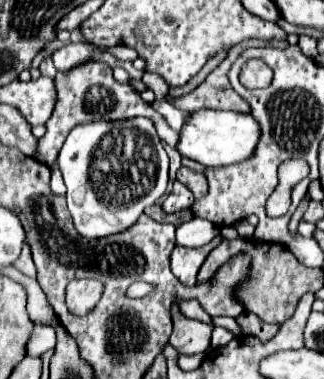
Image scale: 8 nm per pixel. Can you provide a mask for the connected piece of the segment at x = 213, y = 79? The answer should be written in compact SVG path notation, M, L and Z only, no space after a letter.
M236 44L228 52L226 60L216 70L212 70L198 88L194 88L192 92L188 92L184 96L178 96L178 98L166 94L166 100L170 104L174 104L176 108L186 110L186 112L194 112L198 108L218 108L218 110L248 112L250 106L230 88L230 82L228 82L228 76L226 76L226 72L230 70L230 64L236 60L236 56L244 48L246 48L244 44Z

